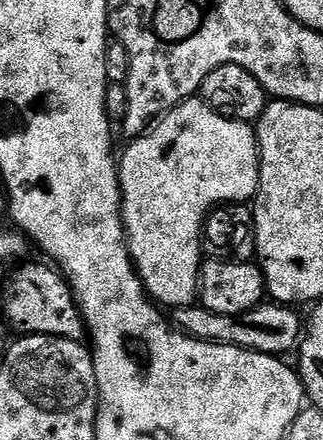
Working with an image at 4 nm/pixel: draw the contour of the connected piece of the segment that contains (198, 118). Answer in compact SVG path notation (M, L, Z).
M191 98L171 108L153 127L143 132L141 136L131 139L129 143L126 153L123 156L121 153L118 164L118 185L122 188L122 225L126 228L126 247L130 250L130 258L134 261L134 267L138 269L138 277L142 279L150 299L167 309L186 308L193 300L195 303L200 296L200 277L204 263L202 234L208 213L219 204L249 201L258 190L258 137L255 129L247 121L222 116L211 109L205 100Z

